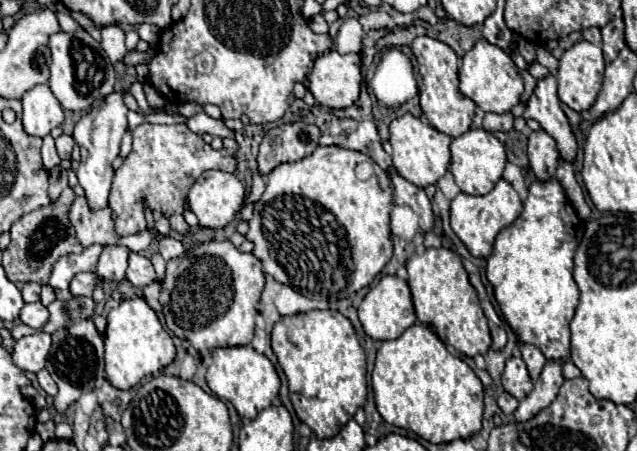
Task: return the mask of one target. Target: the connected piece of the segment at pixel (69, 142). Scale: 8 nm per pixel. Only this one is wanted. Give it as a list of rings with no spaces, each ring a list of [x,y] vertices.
[[[62,134],[60,138],[56,138],[56,150],[60,154],[62,160],[70,160],[70,154],[72,154],[72,148],[74,148],[74,138],[68,136],[68,134]]]

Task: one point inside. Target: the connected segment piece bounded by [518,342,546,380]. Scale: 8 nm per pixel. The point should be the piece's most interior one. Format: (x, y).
(534, 359)

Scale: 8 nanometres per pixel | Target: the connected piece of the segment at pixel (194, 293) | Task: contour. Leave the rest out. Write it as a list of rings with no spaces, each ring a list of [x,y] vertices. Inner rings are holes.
[[[210,240],[192,246],[184,256],[166,262],[166,278],[162,280],[160,304],[166,318],[166,326],[178,336],[188,340],[206,358],[216,346],[246,346],[254,336],[254,318],[258,314],[256,304],[264,290],[262,262],[254,254],[240,252],[230,240]]]

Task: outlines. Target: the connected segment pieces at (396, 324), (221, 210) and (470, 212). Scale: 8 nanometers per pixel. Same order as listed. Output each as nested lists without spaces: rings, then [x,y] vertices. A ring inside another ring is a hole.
[[[382,276],[380,282],[364,296],[364,300],[358,308],[358,316],[360,316],[360,322],[366,330],[366,334],[372,336],[374,340],[398,338],[408,326],[412,326],[416,322],[416,312],[414,312],[408,282],[398,276]]]
[[[206,170],[190,188],[188,202],[200,226],[220,230],[242,210],[244,184],[232,172]]]
[[[500,178],[494,184],[494,188],[484,196],[470,196],[470,194],[460,192],[450,204],[450,226],[456,232],[456,236],[466,244],[466,248],[470,250],[472,256],[488,258],[488,254],[492,252],[496,234],[504,226],[510,226],[518,218],[520,210],[522,210],[520,196],[516,194],[516,190],[512,188],[510,182]]]

